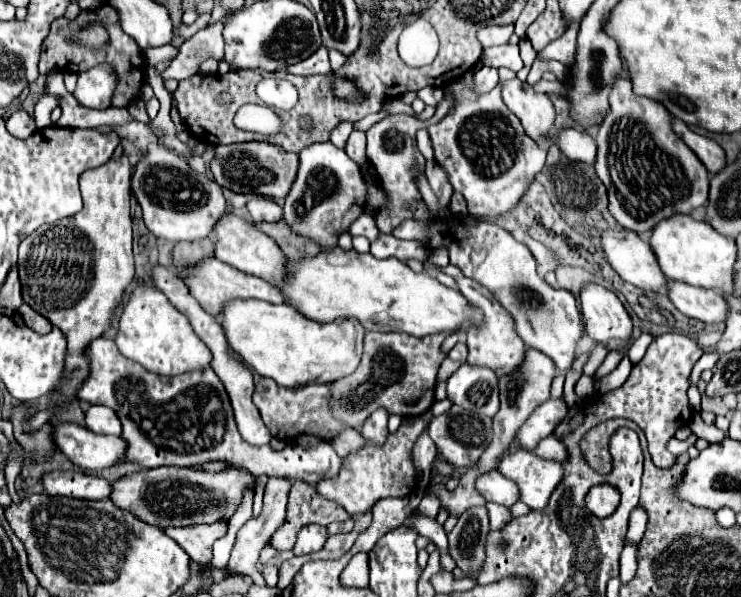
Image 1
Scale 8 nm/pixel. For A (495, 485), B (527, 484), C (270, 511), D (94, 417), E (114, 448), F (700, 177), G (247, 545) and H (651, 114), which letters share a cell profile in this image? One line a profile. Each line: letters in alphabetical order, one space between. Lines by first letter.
A
B
C G
D
E
F H

